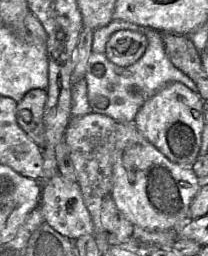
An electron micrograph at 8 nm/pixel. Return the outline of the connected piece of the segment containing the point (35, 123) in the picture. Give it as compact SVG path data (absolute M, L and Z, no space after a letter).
M33 88L17 102L16 107L17 123L39 147L44 147L45 145L43 114L46 101L46 90Z

